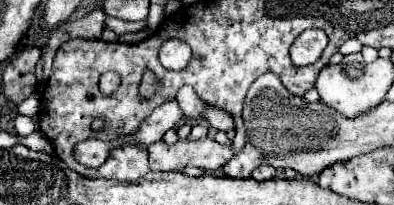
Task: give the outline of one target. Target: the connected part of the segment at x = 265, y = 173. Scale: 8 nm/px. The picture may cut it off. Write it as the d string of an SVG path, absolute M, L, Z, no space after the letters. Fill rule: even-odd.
M262 164L262 166L258 166L258 168L252 172L252 178L254 178L254 180L272 180L272 178L276 178L276 168L272 168L272 166L268 166L268 164Z

